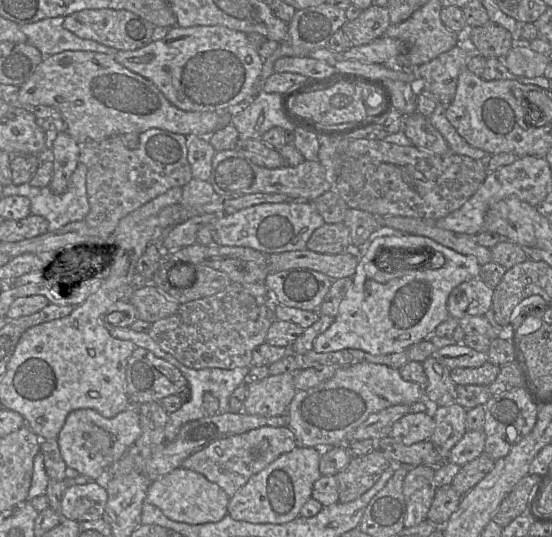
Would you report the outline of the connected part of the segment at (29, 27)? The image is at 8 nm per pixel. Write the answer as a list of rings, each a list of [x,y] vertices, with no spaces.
[[[58,16],[23,24],[20,25],[20,30],[27,36],[28,42],[41,52],[43,57],[64,51],[94,51],[115,58],[118,53],[117,49],[76,36],[64,27],[64,18]]]

